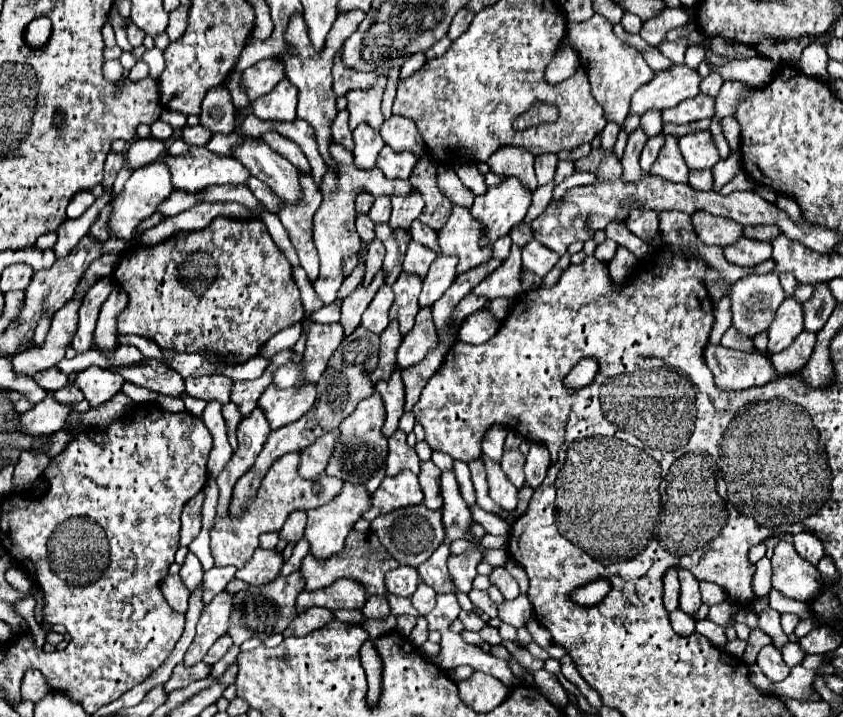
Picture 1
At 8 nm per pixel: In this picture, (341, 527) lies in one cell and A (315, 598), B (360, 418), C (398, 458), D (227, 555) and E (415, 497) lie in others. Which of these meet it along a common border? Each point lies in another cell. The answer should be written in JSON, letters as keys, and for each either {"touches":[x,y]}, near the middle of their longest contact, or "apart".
{"A":"apart","B":{"touches":[358,484]},"C":"apart","D":{"touches":[328,501]},"E":{"touches":[368,507]}}

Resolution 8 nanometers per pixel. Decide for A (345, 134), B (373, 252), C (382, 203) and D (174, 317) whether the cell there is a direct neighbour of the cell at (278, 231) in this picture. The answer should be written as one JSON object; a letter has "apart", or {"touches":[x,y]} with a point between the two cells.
{"A":"apart","B":"apart","C":"apart","D":{"touches":[276,243]}}

